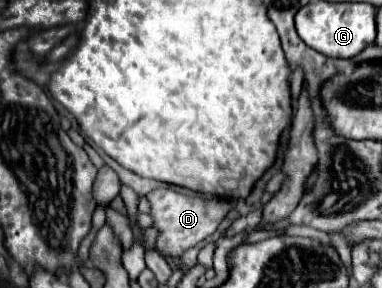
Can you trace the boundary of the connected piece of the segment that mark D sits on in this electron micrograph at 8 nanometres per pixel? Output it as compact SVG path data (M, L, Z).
M170 188L150 192L148 200L152 204L150 216L154 218L154 226L160 230L160 236L156 240L156 250L160 254L170 254L170 256L180 256L184 250L202 242L208 234L212 234L218 228L226 212L232 208L230 200L222 200L222 198L208 200L200 196L184 196Z

